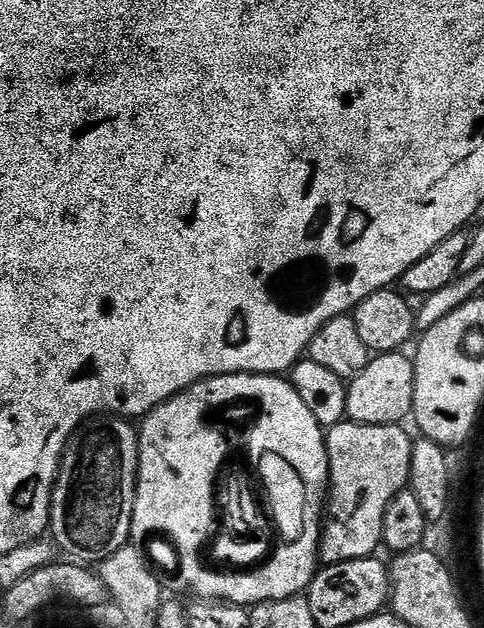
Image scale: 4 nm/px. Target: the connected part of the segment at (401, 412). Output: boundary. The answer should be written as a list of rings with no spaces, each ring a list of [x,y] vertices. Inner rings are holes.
[[[386,352],[372,357],[363,370],[347,384],[347,416],[354,424],[401,424],[410,419],[415,398],[413,360],[401,352]]]

